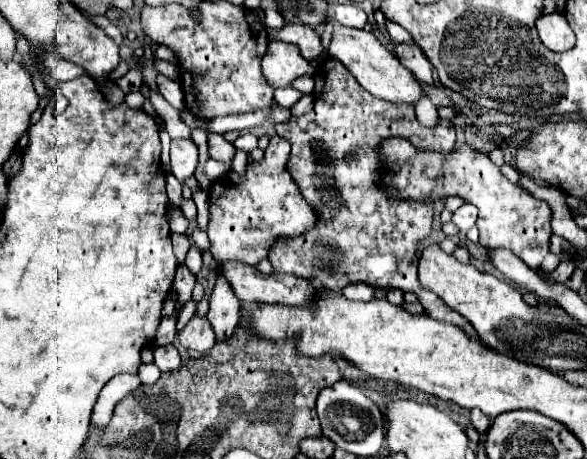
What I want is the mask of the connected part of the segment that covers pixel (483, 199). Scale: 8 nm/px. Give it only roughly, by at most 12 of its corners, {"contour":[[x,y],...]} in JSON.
{"contour":[[386,139],[394,199],[458,195],[478,207],[482,247],[532,269],[552,233],[548,203],[484,153]]}

